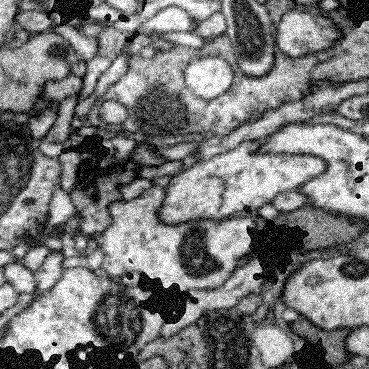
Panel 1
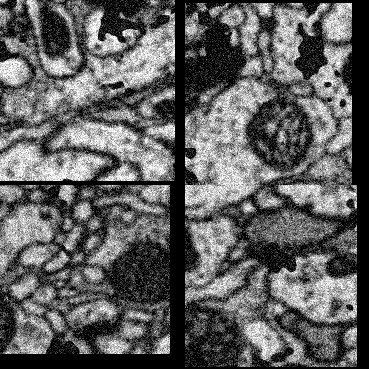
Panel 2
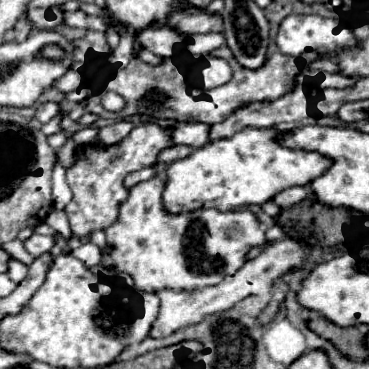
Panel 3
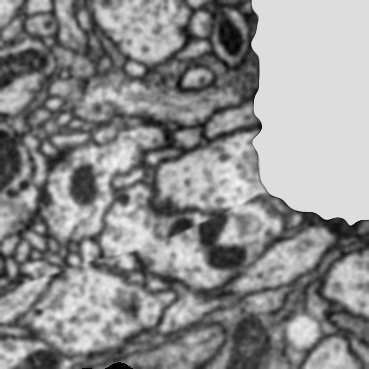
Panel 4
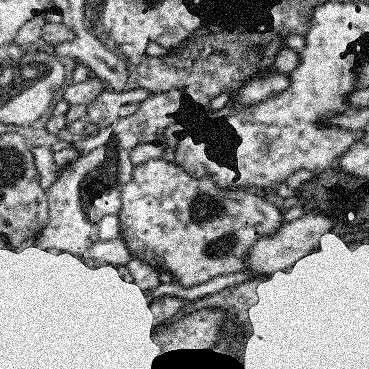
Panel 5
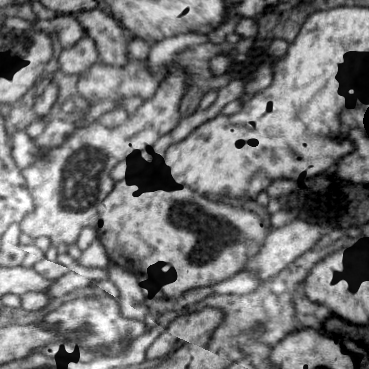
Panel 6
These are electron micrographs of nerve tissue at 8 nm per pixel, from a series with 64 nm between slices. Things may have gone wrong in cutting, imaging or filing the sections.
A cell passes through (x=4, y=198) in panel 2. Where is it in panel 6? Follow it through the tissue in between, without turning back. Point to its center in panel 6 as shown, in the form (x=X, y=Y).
(x=61, y=3)

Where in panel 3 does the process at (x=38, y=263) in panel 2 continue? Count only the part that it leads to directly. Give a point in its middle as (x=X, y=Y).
(x=72, y=80)

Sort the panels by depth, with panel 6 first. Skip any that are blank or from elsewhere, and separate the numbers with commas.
6, 5, 4, 3, 1, 2

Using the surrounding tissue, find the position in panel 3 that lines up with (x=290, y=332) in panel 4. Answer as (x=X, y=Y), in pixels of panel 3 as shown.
(x=275, y=339)

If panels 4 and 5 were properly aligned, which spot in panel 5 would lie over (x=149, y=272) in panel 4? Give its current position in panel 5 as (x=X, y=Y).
(x=137, y=264)

